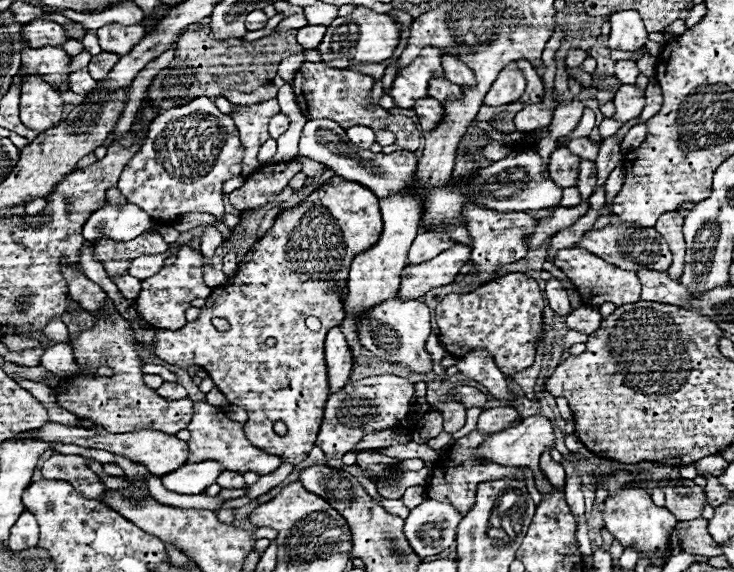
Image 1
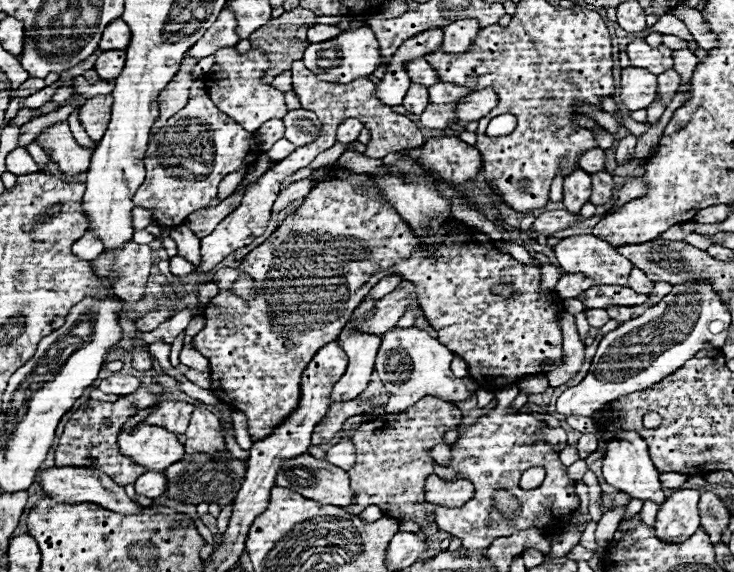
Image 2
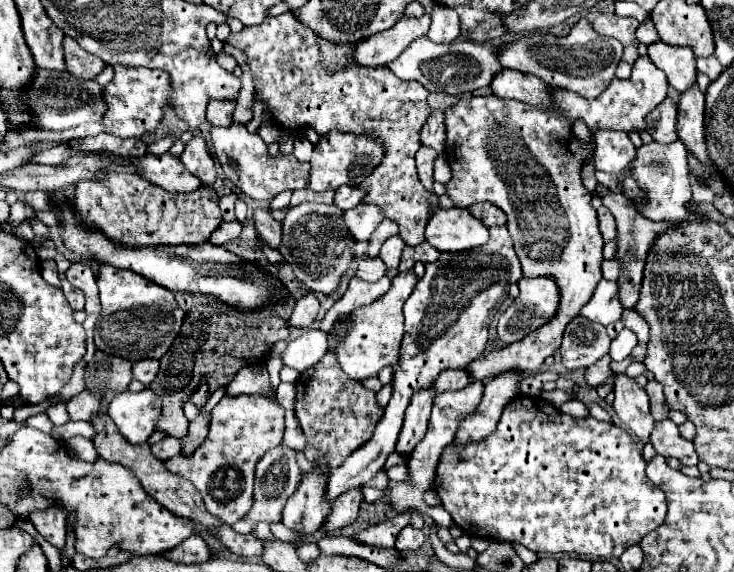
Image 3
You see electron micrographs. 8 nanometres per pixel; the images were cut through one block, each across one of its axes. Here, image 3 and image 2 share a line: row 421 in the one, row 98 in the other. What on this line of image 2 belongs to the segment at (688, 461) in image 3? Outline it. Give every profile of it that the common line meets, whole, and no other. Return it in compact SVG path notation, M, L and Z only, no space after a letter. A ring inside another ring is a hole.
M668 70L668 72L664 72L664 74L658 76L658 96L660 96L666 104L670 104L670 100L672 100L672 96L674 96L674 92L678 90L678 86L680 86L680 76L678 76L678 72Z

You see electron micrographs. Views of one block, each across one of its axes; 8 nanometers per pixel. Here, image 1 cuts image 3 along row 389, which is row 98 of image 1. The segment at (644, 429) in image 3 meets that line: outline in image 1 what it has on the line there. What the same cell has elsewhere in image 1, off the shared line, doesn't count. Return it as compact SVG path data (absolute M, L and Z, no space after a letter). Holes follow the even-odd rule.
M622 84L620 90L618 90L616 96L614 96L614 106L616 106L616 110L614 110L612 120L624 124L624 122L640 116L644 104L646 104L646 102L644 102L644 96L640 94L640 90L638 90L636 86L632 86L632 84Z

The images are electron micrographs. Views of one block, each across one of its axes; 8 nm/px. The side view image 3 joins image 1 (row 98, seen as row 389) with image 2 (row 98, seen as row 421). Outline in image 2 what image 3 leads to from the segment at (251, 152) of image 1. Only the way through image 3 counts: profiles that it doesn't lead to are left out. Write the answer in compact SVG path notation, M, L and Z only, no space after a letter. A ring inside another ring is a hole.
M220 48L216 52L216 62L212 66L212 72L202 76L202 80L206 82L208 94L212 102L218 106L218 110L228 114L234 122L242 124L244 130L252 134L256 132L256 128L260 128L260 124L264 124L264 120L284 118L284 112L288 112L284 104L284 94L260 82L260 78L266 74L268 68L270 68L270 62L266 60L266 54L260 50L238 54L236 48Z

